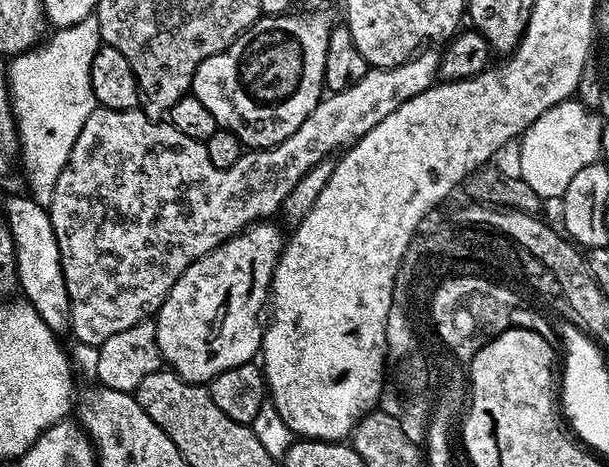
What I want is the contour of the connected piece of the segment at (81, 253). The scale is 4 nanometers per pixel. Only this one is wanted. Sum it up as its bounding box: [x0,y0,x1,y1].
[48,49,439,349]

